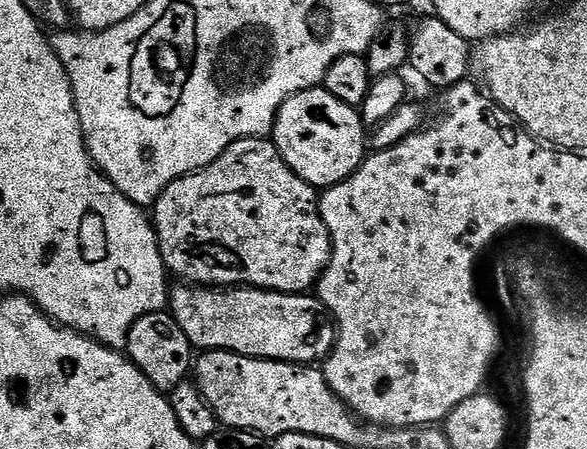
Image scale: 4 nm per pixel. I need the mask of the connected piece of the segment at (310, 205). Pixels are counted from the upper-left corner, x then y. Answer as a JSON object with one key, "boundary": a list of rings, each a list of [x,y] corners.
{"boundary":[[[248,137],[242,141],[231,143],[215,163],[203,167],[194,173],[188,173],[185,177],[175,179],[165,188],[163,195],[151,206],[151,220],[153,229],[157,232],[157,242],[159,251],[163,255],[163,263],[166,270],[174,278],[185,283],[192,283],[202,287],[248,287],[251,289],[269,289],[272,293],[304,293],[310,290],[320,281],[322,273],[329,265],[329,260],[333,254],[333,239],[329,236],[327,227],[321,218],[321,207],[319,204],[318,190],[308,185],[279,155],[277,146],[272,140],[263,137]]]}

